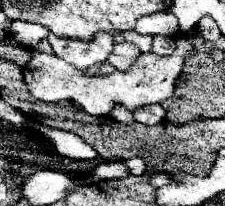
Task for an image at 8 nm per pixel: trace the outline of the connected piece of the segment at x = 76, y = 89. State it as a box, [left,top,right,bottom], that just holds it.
[23,38,193,116]

